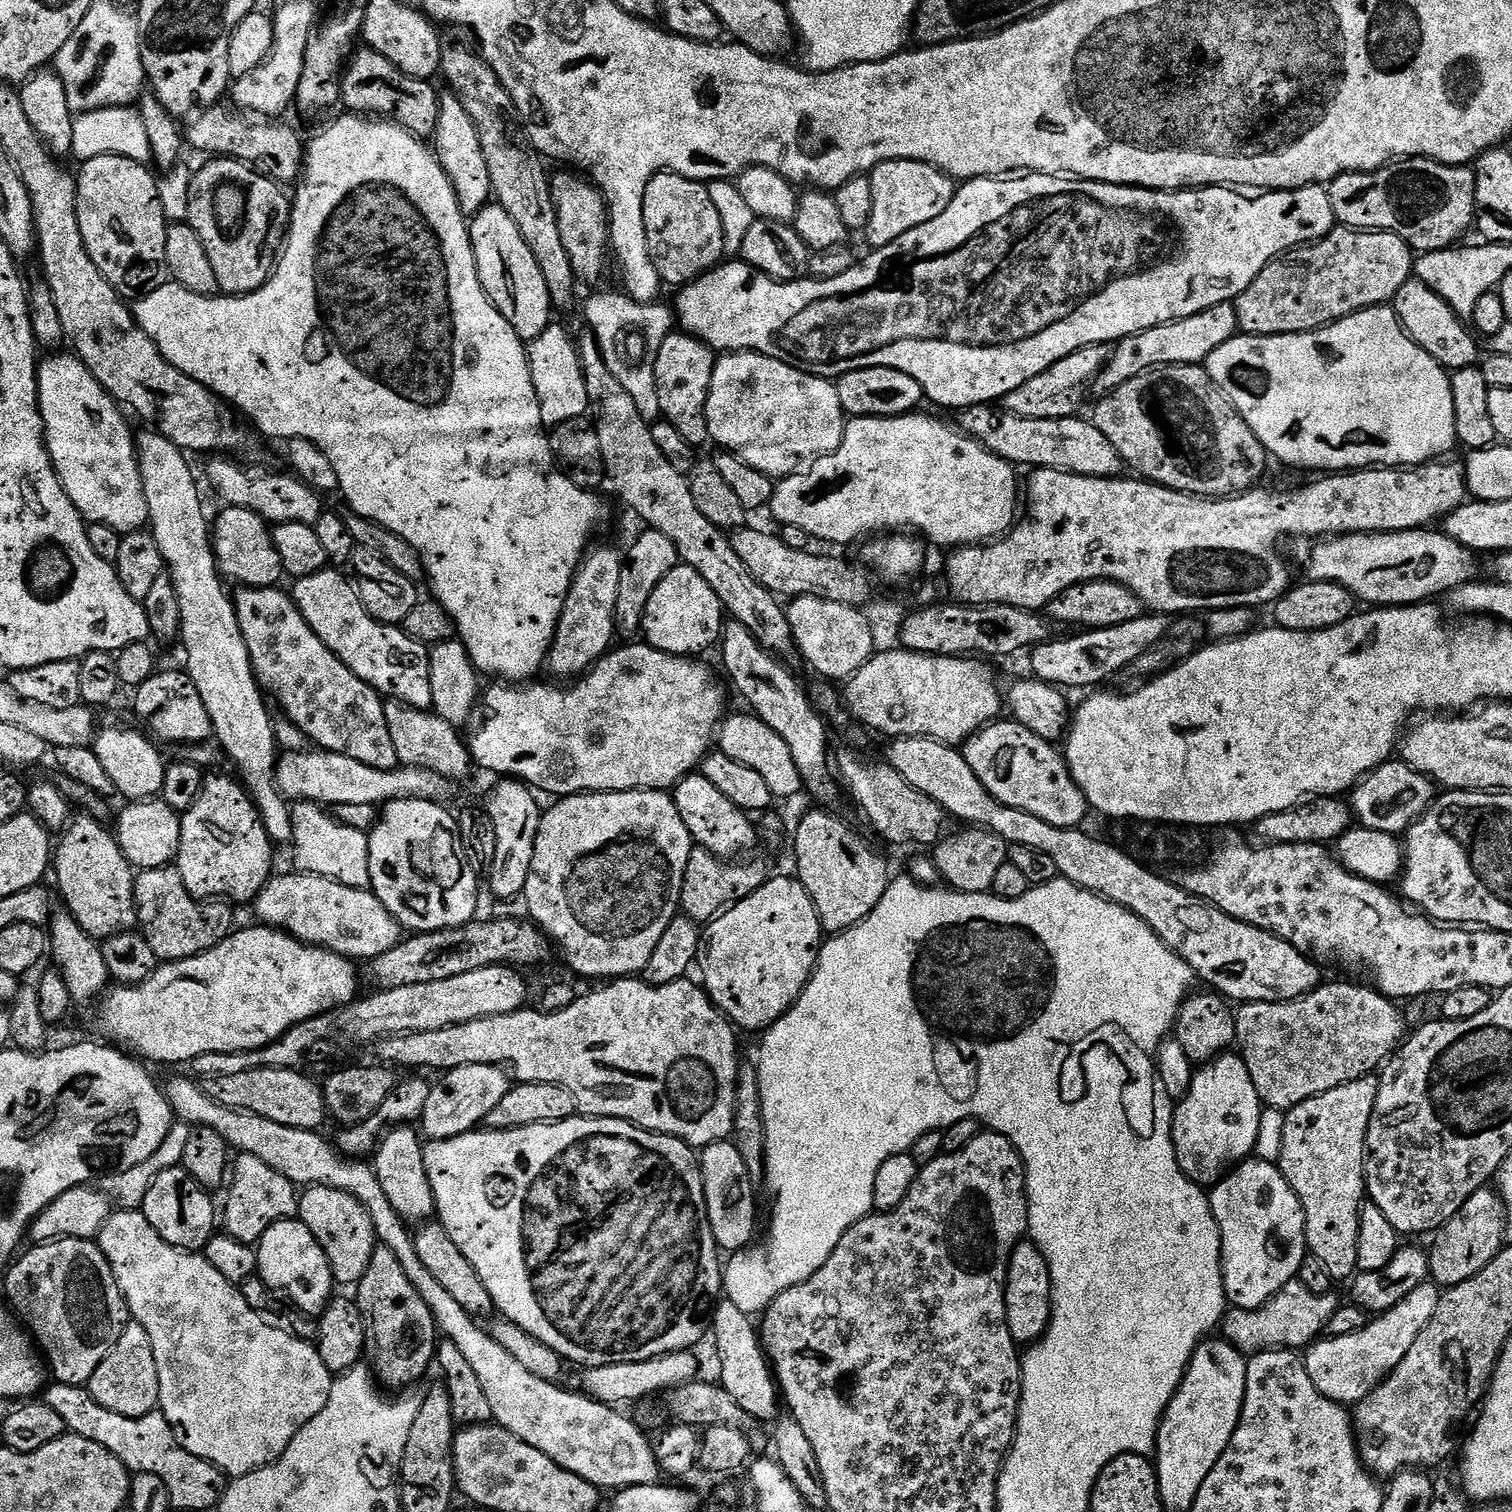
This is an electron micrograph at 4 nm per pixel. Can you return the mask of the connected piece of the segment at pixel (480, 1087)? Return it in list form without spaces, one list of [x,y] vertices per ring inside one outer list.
[[[487,1064],[486,1066],[458,1066],[457,1068],[447,1069],[440,1081],[435,1081],[430,1090],[430,1098],[426,1101],[426,1110],[422,1114],[419,1127],[424,1128],[423,1135],[429,1141],[449,1140],[455,1136],[461,1136],[467,1132],[479,1129],[483,1125],[484,1119],[502,1102],[502,1098],[513,1088],[513,1081],[509,1073],[499,1064]]]

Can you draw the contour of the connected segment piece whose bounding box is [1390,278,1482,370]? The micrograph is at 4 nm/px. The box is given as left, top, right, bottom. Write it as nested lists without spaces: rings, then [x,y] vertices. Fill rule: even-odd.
[[[1415,278],[1402,282],[1390,307],[1400,319],[1404,333],[1418,346],[1422,346],[1422,350],[1426,350],[1426,354],[1430,354],[1430,358],[1438,361],[1445,370],[1475,368],[1481,363],[1482,351],[1476,345],[1477,337],[1470,331],[1469,325],[1458,314],[1454,314],[1452,307],[1438,294],[1434,294],[1426,282]]]

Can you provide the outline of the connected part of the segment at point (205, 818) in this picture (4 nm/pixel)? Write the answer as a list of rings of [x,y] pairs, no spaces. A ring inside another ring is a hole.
[[[208,774],[204,777],[204,789],[198,798],[198,802],[194,802],[194,806],[190,806],[190,810],[186,810],[180,817],[180,845],[178,846],[174,867],[182,874],[182,882],[186,882],[186,890],[190,890],[190,894],[194,899],[205,902],[235,902],[239,905],[238,903],[244,904],[247,900],[248,903],[255,901],[256,897],[260,895],[260,891],[272,879],[274,875],[274,869],[272,869],[272,848],[274,849],[274,841],[268,837],[266,826],[260,821],[260,811],[257,810],[256,803],[248,795],[243,783],[236,778],[231,780],[228,776],[212,776],[212,774]]]

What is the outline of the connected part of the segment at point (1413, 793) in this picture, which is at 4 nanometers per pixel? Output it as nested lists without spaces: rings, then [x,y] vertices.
[[[1393,758],[1368,773],[1352,789],[1350,807],[1359,827],[1382,830],[1386,834],[1399,837],[1423,818],[1425,810],[1432,807],[1437,795],[1437,785],[1429,776],[1423,776],[1403,760]]]

